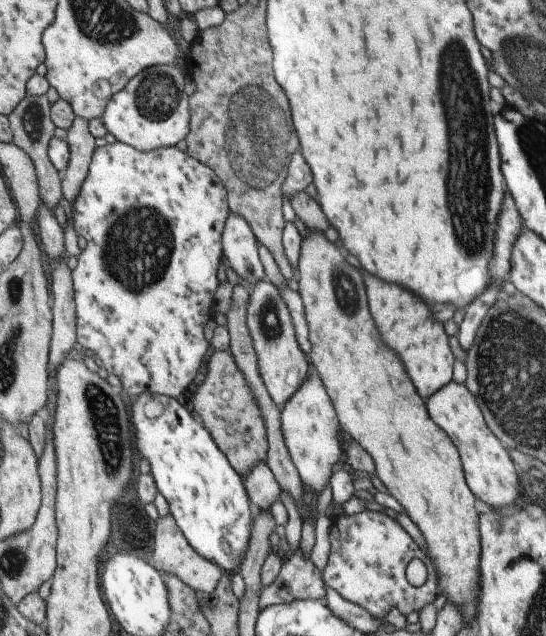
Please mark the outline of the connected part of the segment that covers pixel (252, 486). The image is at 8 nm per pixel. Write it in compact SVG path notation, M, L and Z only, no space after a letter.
M266 462L255 464L247 472L243 486L253 509L267 510L271 503L280 498L280 488Z

